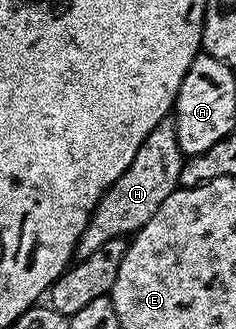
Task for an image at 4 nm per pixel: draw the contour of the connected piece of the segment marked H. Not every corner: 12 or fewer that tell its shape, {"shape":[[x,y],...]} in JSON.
{"shape":[[163,118],[100,197],[77,259],[140,230],[180,186],[185,154]]}

